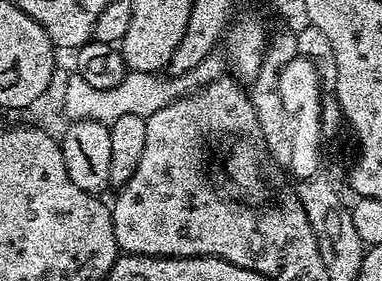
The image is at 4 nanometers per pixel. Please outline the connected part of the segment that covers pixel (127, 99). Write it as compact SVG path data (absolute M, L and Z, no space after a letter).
M209 52L207 57L203 58L198 66L193 66L187 74L170 76L165 72L128 71L123 82L106 90L89 86L81 75L73 72L67 80L63 114L70 121L91 120L108 124L126 114L139 114L140 117L147 118L169 105L171 101L189 95L195 89L226 75L228 66L228 56L213 56Z

